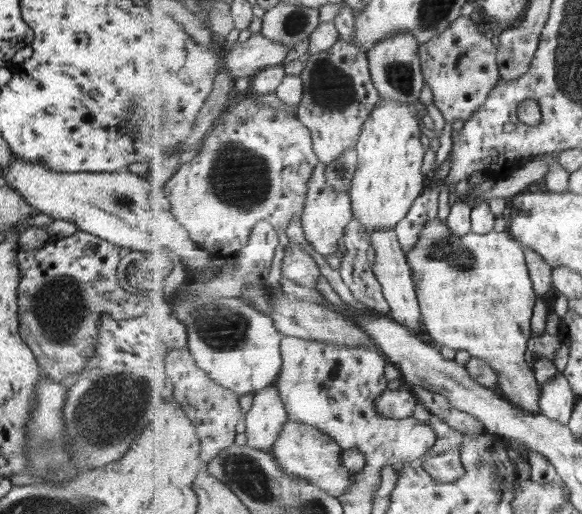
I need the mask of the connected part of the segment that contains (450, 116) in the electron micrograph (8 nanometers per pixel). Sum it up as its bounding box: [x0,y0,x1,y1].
[419,17,501,122]

